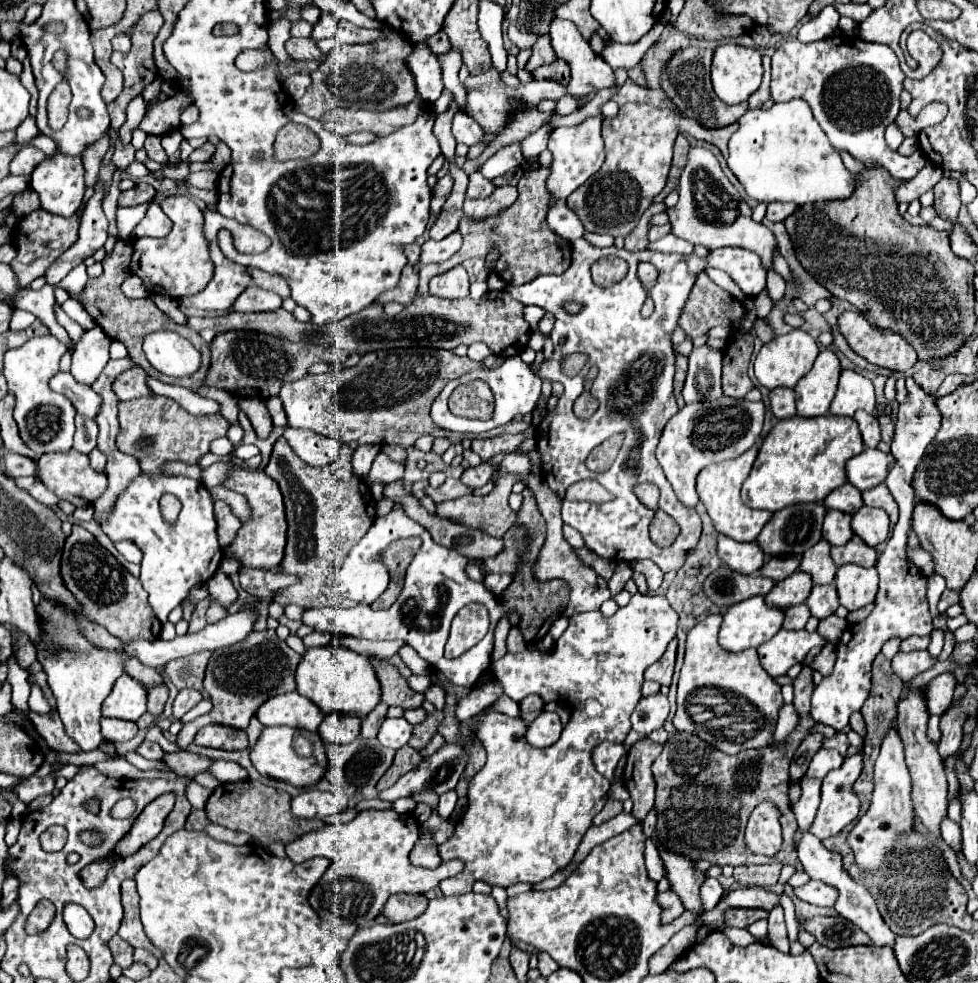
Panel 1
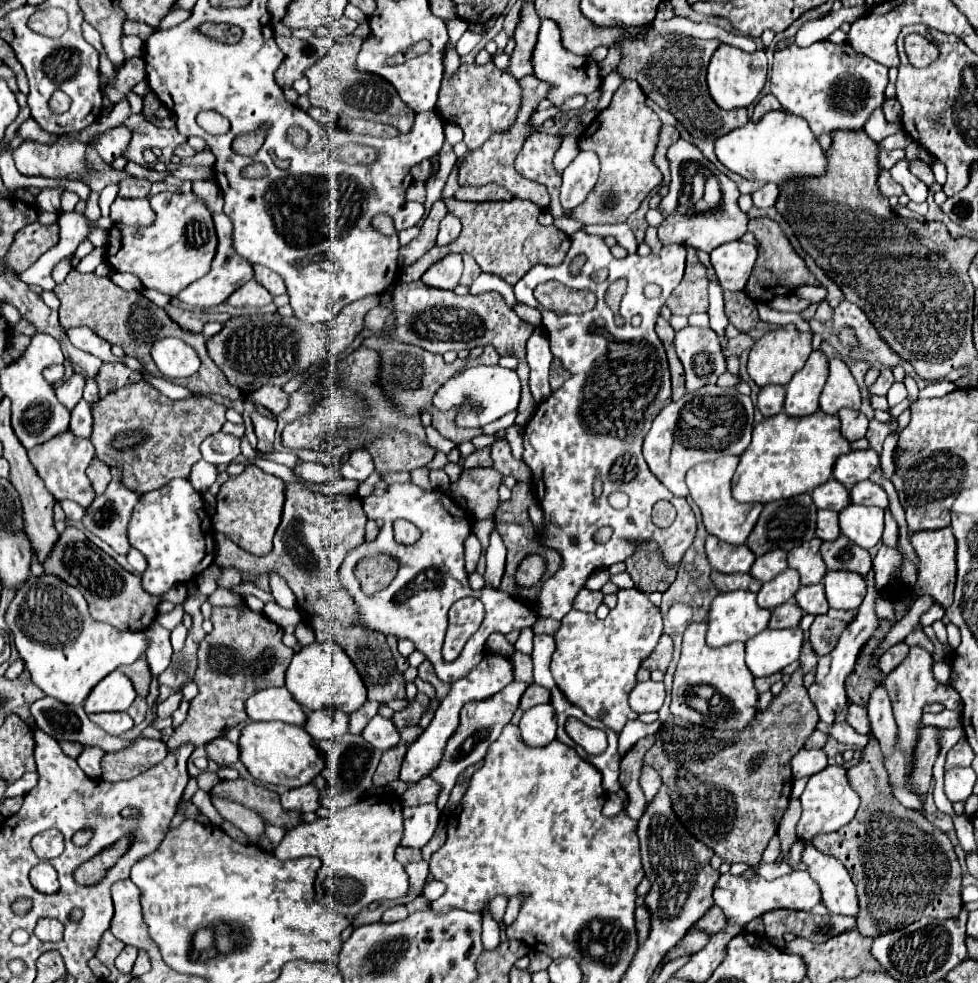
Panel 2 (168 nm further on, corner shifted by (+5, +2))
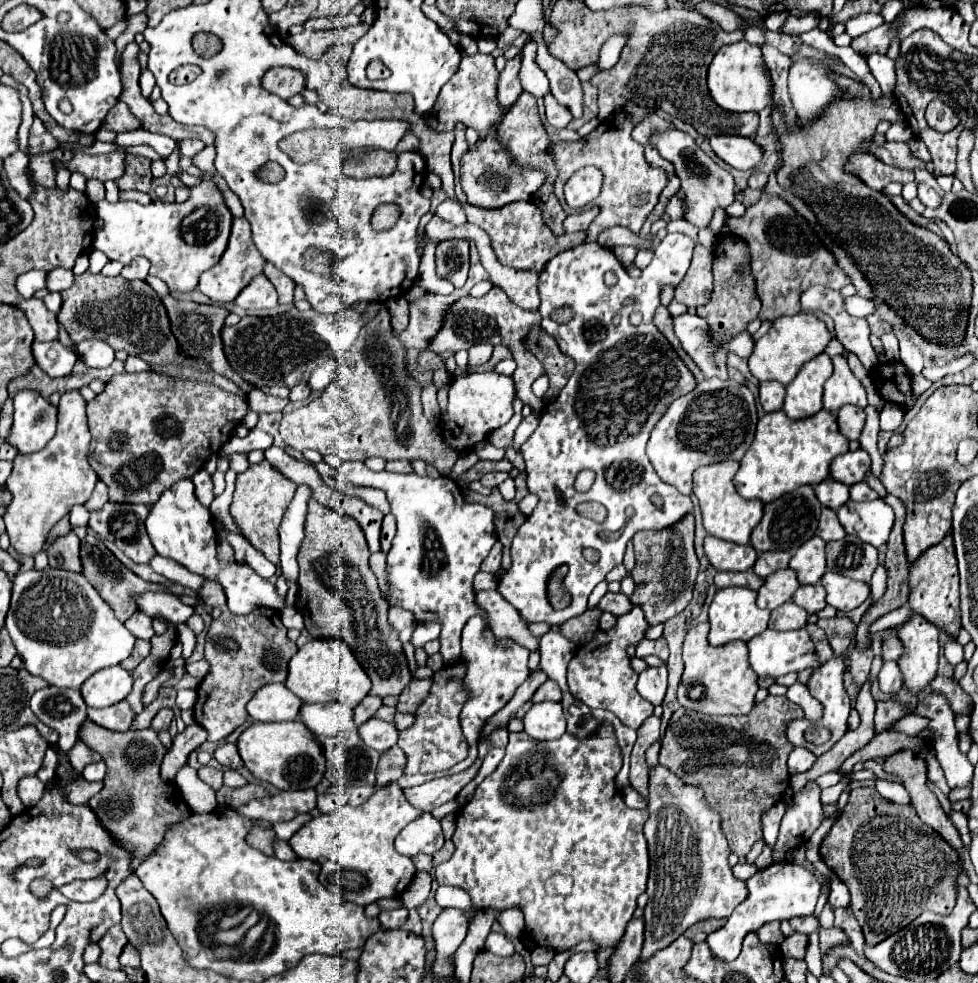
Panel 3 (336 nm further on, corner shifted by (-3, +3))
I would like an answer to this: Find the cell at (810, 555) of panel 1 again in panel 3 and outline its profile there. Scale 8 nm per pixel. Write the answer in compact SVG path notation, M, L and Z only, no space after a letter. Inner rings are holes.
M813 536L797 548L789 568L797 572L799 584L817 584L825 574L825 542L819 536Z

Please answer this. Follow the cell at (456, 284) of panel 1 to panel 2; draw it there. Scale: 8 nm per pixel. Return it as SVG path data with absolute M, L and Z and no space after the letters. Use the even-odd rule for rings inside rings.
M449 255L441 261L437 261L437 265L429 267L425 271L425 277L421 277L421 281L429 287L437 287L437 289L455 289L459 285L463 273L463 261L461 255Z

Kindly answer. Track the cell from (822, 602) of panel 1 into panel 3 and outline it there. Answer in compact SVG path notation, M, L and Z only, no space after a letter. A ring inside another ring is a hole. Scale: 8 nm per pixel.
M813 584L813 586L799 586L797 592L791 598L793 604L801 606L803 610L807 610L807 614L817 614L819 610L823 610L825 604L825 590L821 588L821 584Z

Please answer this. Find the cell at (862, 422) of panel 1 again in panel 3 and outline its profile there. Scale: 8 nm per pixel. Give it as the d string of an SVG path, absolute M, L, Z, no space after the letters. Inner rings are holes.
M843 406L837 412L837 424L839 424L839 432L849 438L849 440L857 440L863 426L865 426L865 412L861 408L853 408L853 406Z

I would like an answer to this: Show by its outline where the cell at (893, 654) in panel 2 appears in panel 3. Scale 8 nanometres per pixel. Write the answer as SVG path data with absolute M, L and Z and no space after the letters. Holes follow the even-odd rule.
M883 630L883 632L881 632L881 640L883 640L881 658L883 658L883 660L899 660L903 644L899 642L897 634L895 634L895 632L889 632L889 630Z

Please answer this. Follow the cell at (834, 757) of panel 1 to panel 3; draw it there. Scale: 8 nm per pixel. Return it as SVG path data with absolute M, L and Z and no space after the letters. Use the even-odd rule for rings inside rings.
M793 748L793 752L789 754L789 762L787 762L787 768L789 768L789 774L795 776L797 772L807 772L813 764L815 764L815 754L805 750L805 748Z

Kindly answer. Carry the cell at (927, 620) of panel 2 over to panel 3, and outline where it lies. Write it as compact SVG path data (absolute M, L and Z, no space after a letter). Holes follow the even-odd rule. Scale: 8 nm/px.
M902 606L878 619L869 629L870 634L905 623L915 612L909 606Z

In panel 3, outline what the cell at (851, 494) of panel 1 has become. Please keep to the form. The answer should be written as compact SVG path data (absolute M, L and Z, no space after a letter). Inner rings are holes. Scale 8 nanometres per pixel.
M827 478L821 484L817 484L815 494L817 494L819 502L831 510L837 510L841 504L845 504L849 500L849 488L845 484L835 482L833 478Z

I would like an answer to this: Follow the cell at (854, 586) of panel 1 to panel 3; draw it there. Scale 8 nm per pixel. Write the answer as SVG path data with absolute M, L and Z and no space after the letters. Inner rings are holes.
M825 572L821 578L821 584L827 592L825 602L839 612L849 612L857 608L869 596L869 584L849 580L835 572Z

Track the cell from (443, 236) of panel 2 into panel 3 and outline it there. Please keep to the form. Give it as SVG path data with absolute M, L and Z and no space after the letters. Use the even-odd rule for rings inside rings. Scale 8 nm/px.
M445 200L441 202L437 208L435 208L435 214L439 218L445 218L447 222L459 226L459 224L465 224L467 218L465 218L465 210L463 206L457 202L457 200Z

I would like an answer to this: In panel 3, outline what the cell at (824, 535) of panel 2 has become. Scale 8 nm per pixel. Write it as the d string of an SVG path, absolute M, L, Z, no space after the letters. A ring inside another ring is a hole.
M823 508L821 516L819 516L819 532L817 532L825 542L831 542L831 540L841 540L845 538L845 530L841 528L837 516L833 510L829 508Z

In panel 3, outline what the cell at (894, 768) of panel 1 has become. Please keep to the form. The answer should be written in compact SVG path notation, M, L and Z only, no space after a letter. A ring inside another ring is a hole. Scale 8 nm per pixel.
M883 662L879 670L879 686L885 694L897 694L903 686L903 676L897 662Z

